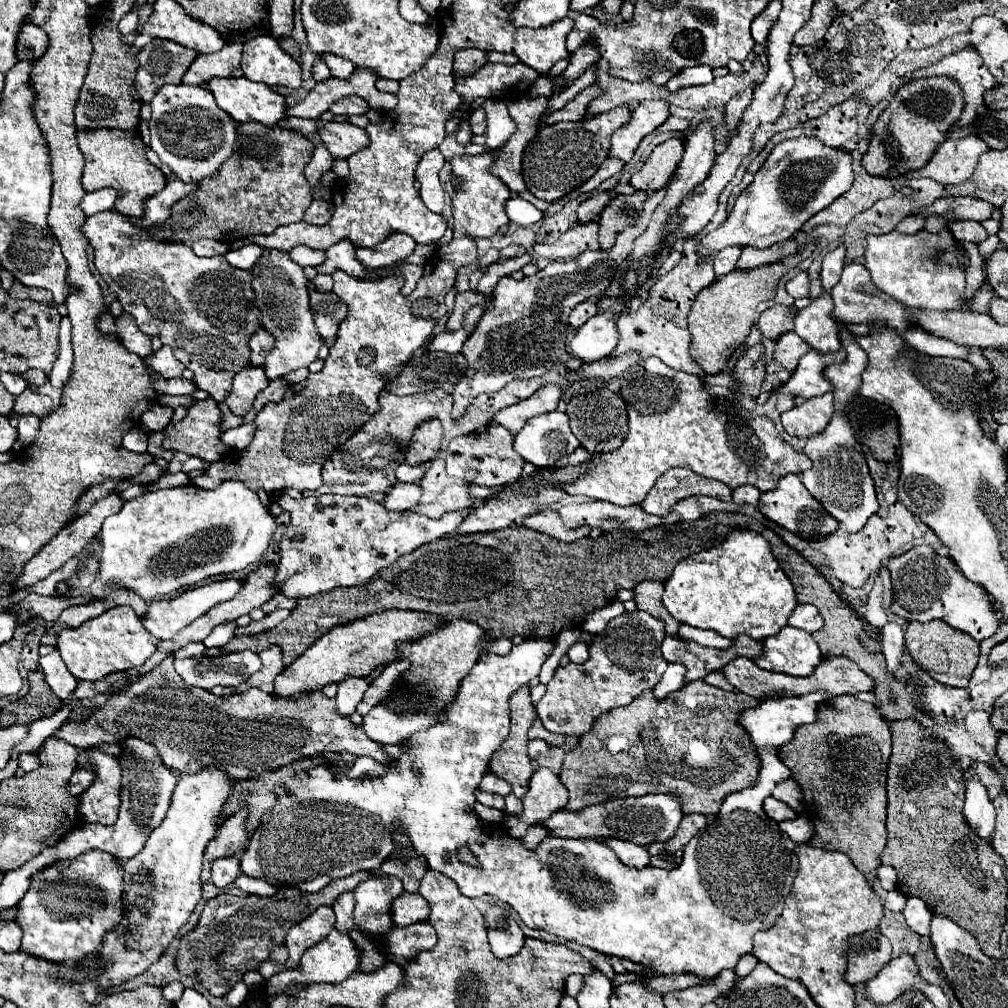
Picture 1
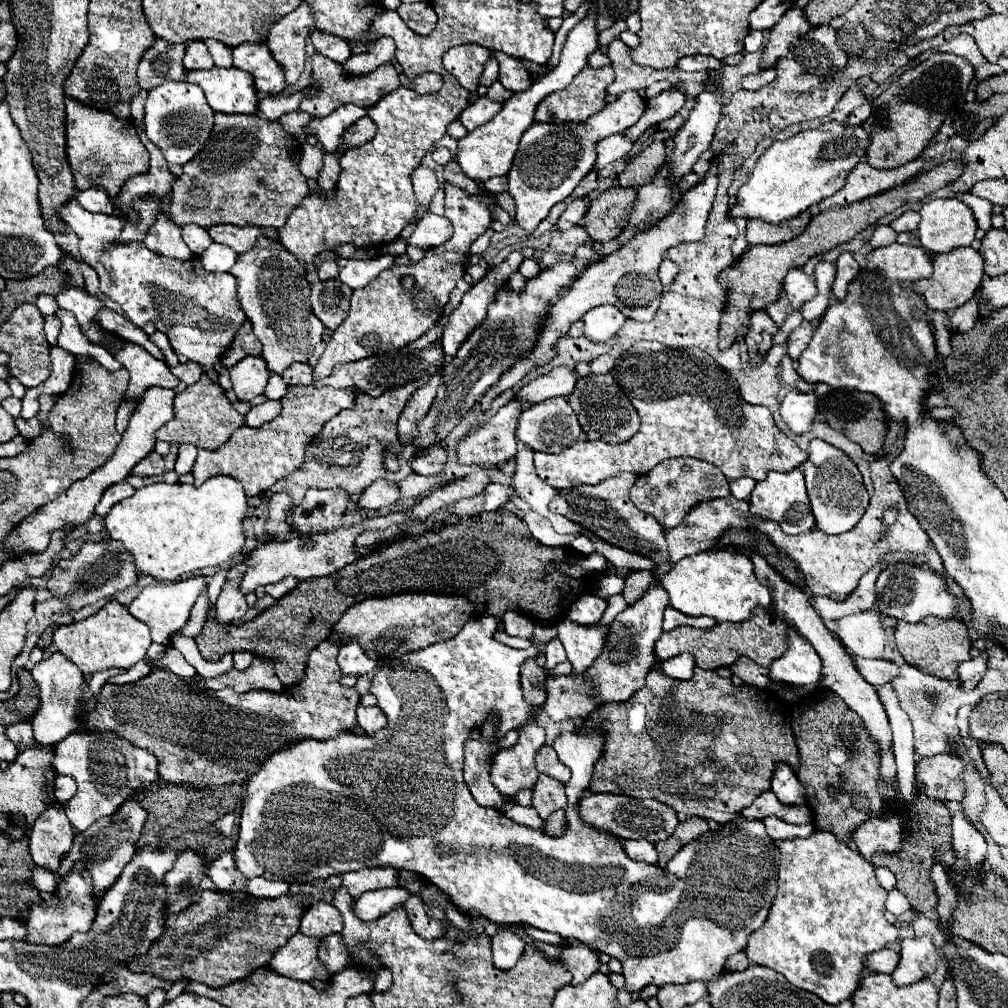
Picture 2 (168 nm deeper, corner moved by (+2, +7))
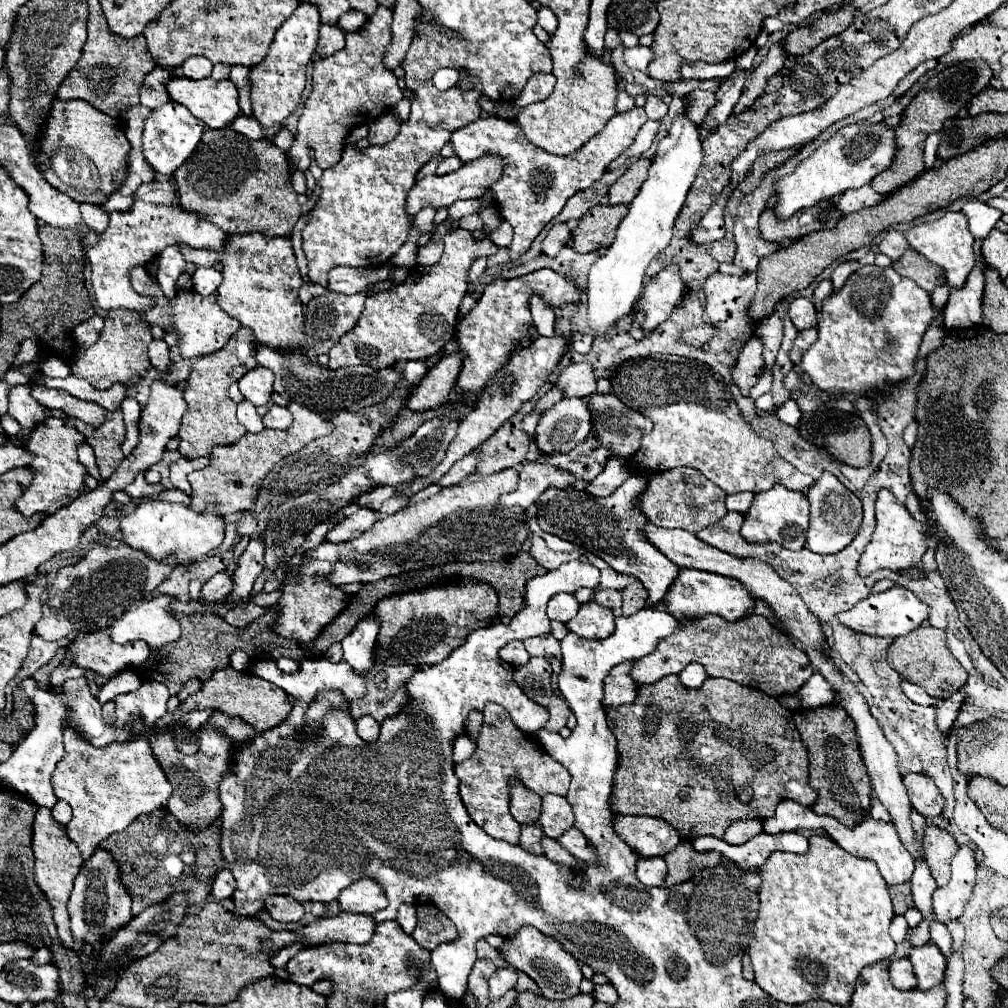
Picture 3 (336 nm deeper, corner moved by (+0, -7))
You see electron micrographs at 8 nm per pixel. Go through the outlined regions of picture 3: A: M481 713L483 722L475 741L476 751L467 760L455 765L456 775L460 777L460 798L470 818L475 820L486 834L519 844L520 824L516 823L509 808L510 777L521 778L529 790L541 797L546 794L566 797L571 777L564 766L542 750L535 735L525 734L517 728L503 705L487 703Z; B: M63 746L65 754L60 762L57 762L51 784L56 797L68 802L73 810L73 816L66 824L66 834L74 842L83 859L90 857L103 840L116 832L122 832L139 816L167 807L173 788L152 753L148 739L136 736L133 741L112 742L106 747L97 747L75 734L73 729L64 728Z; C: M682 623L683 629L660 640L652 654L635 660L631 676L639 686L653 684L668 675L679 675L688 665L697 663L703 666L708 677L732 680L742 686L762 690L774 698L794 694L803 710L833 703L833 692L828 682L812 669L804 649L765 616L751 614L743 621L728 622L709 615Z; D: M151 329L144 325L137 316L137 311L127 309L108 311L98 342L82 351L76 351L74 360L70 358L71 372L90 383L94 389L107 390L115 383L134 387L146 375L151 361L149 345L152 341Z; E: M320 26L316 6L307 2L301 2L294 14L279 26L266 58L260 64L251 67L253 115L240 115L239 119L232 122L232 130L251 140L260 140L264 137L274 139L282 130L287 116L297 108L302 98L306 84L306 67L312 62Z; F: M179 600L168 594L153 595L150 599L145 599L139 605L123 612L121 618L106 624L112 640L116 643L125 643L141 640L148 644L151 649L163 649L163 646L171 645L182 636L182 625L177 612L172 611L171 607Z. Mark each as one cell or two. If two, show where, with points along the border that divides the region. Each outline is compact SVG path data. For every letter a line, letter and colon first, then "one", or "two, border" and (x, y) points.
A: one
B: one
C: two, border (815, 672), (803, 683), (792, 693)
D: one
E: two, border (253, 114), (253, 117), (264, 128), (265, 136)
F: one

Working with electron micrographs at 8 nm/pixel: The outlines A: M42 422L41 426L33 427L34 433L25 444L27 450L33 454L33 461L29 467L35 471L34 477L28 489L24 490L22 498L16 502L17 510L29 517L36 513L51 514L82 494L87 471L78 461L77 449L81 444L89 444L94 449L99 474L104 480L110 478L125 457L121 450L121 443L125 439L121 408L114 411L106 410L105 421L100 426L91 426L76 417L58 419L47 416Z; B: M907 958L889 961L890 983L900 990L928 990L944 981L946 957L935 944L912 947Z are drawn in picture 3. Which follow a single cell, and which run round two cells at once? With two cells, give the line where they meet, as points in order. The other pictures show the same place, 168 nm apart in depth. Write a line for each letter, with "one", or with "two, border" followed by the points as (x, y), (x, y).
A: two, border (66, 420), (74, 426), (85, 442)
B: two, border (908, 957), (915, 976), (915, 988)

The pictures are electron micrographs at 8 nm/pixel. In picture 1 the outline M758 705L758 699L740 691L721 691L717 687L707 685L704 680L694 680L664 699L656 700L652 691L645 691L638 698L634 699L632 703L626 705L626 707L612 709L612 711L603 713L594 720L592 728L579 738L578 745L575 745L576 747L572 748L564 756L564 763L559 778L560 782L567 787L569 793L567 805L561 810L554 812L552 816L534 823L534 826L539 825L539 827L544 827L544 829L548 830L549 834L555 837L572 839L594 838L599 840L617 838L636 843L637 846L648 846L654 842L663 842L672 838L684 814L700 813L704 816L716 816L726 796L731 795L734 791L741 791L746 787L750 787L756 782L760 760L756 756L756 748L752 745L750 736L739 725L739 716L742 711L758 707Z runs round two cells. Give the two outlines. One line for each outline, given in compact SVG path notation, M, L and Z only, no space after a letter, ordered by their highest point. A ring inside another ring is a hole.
M694 680L664 699L656 700L652 691L645 691L626 707L603 713L594 720L592 728L579 738L578 745L564 756L559 778L567 787L569 801L562 809L576 812L590 805L606 803L610 798L675 794L681 801L684 814L716 816L726 796L756 782L760 760L750 736L739 725L739 716L742 711L758 705L758 699L740 691L721 691L707 685L704 680Z
M649 794L640 797L611 799L606 803L590 805L584 810L568 812L558 810L552 816L541 819L534 826L544 827L555 837L583 839L617 838L637 846L648 846L654 842L663 842L674 836L676 828L684 817L681 801L675 794Z

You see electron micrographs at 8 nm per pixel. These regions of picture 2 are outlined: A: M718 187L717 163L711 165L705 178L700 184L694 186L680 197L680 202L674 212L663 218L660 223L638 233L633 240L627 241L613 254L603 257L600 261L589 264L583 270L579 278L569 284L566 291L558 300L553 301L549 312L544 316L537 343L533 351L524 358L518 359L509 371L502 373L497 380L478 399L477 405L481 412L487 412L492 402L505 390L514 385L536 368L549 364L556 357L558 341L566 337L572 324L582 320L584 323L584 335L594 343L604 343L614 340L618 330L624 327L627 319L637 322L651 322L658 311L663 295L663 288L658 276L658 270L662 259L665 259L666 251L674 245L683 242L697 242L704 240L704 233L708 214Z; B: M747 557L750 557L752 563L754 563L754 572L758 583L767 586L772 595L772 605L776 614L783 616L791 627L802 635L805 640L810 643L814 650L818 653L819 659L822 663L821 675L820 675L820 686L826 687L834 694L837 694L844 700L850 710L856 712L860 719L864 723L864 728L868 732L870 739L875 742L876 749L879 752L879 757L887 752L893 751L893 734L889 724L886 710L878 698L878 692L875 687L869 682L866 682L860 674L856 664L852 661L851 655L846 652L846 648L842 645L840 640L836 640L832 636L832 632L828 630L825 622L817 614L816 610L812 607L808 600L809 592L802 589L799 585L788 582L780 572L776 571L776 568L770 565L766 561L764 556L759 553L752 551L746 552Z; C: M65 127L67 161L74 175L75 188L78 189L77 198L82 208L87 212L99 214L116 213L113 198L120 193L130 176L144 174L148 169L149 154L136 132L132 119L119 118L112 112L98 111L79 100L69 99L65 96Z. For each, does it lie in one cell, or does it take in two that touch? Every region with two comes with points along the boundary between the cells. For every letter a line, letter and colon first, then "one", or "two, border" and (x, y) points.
A: two, border (581, 319), (590, 307), (602, 303), (613, 305), (626, 319)
B: one
C: two, border (79, 191), (91, 186), (100, 186), (112, 199)

